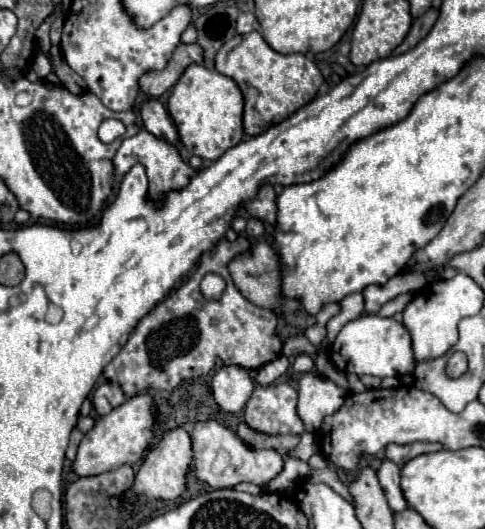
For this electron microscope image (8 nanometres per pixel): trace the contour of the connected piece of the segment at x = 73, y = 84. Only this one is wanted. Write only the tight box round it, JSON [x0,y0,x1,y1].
[48,46,86,94]

